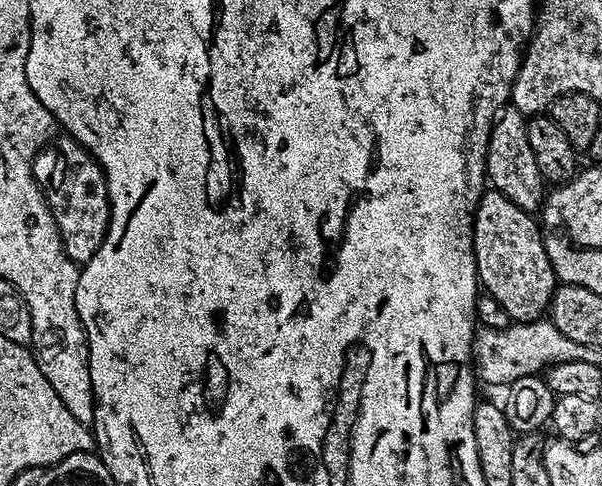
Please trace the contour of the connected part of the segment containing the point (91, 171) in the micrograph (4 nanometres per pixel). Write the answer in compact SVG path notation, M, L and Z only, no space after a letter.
M57 135L37 154L33 175L45 194L67 255L78 263L89 261L99 251L109 226L109 196L100 163L73 137Z

